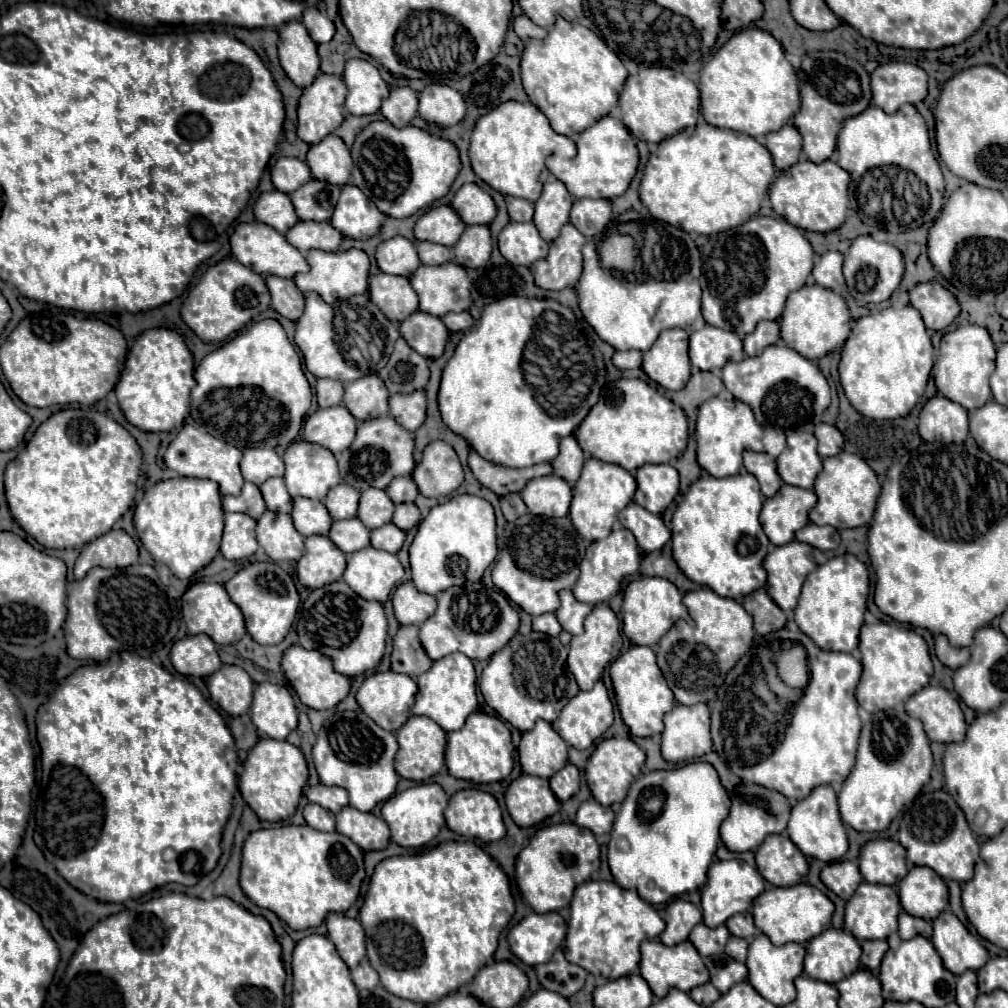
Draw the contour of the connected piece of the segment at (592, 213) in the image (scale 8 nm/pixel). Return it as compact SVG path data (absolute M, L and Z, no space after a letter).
M577 199L571 209L571 223L585 235L595 237L611 219L611 203L607 199Z

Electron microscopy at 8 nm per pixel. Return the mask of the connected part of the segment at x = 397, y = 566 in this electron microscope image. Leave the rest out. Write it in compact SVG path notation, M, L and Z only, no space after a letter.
M365 547L347 555L347 569L343 579L359 597L385 603L389 593L401 583L403 575L405 571L397 555Z

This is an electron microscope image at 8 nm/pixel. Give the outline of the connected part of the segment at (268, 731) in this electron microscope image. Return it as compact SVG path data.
M273 683L255 685L251 721L259 737L283 741L297 727L297 709L291 693Z

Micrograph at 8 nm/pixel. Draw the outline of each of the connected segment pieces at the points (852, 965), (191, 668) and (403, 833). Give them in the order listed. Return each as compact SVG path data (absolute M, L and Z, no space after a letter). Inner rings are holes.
M833 927L809 941L805 973L811 979L837 983L859 969L859 959L861 947L857 939L851 933Z
M189 635L171 649L171 663L185 677L207 677L221 669L217 645L207 635Z
M419 783L393 795L389 801L385 801L381 809L381 817L391 829L391 841L395 841L401 847L415 847L415 849L427 845L431 839L439 835L441 827L445 825L443 811L447 803L449 799L441 789L441 785L437 783Z

